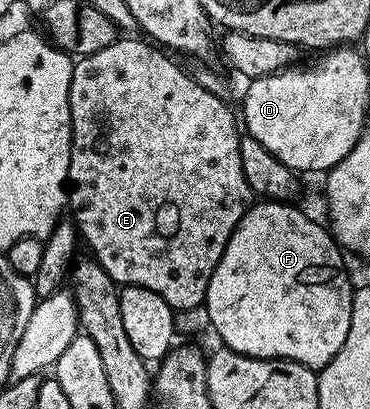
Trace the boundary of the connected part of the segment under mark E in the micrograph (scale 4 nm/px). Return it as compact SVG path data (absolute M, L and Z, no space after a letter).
M119 38L115 42L111 42L111 46L105 47L103 50L95 50L95 54L90 56L82 56L73 65L73 77L71 78L71 90L69 91L69 105L71 106L71 130L73 137L71 138L71 162L69 163L69 183L67 192L67 204L73 208L72 219L75 221L77 231L89 243L92 259L103 266L103 270L107 270L107 274L113 279L113 283L118 286L143 286L147 290L155 290L155 294L159 294L159 298L163 298L163 302L167 302L170 308L176 310L178 308L190 308L191 306L199 306L205 303L205 295L207 294L207 286L211 282L211 274L215 270L215 266L219 266L219 258L223 258L223 250L227 246L227 242L231 238L231 234L235 230L235 226L239 226L239 222L243 218L243 214L249 209L250 204L254 203L255 193L249 187L247 178L243 174L243 162L239 158L239 146L241 145L241 136L239 135L239 120L233 117L233 112L224 103L222 97L211 94L207 90L203 90L203 86L199 86L199 82L187 75L184 67L180 63L176 64L172 60L172 55L166 54L156 43L150 42L148 39L141 40L125 40Z

